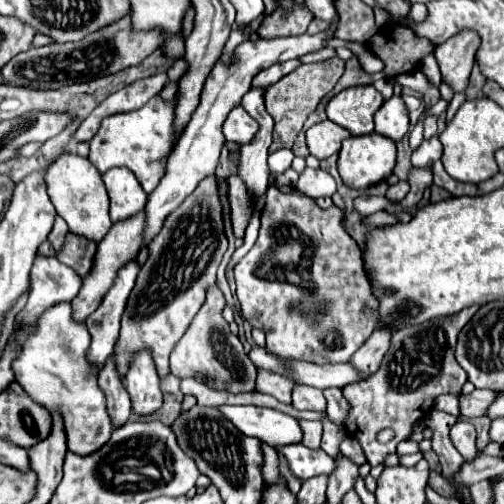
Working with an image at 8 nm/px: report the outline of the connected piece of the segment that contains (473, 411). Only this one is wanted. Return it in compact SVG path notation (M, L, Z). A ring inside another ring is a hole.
M475 389L469 395L459 395L459 411L463 417L471 419L471 417L481 417L485 415L487 407L493 403L493 399L499 393L489 391L489 389Z

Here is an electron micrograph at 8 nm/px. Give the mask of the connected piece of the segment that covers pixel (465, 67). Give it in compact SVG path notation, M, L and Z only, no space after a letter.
M463 29L461 33L435 47L435 57L443 81L447 81L455 91L465 91L479 45L479 33L473 29Z

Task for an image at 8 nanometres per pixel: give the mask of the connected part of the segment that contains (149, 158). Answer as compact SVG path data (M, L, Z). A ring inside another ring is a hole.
M175 93L175 97L171 101L165 101L161 95L155 95L141 109L105 117L101 121L97 135L89 143L91 145L89 161L101 173L111 167L119 167L119 165L129 167L135 173L135 177L139 179L141 187L147 193L151 193L155 189L155 185L159 183L159 179L163 177L163 173L167 169L167 159L179 141L179 135L175 131L177 97L179 97L179 93Z

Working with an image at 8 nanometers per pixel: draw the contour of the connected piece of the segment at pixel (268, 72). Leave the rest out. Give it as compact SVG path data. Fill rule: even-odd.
M291 59L291 61L279 63L279 65L271 65L269 69L263 69L263 71L259 71L259 73L253 77L251 87L257 87L257 89L267 89L269 85L277 83L281 77L285 77L287 73L291 73L297 65L299 65L299 61L297 61L297 59Z

